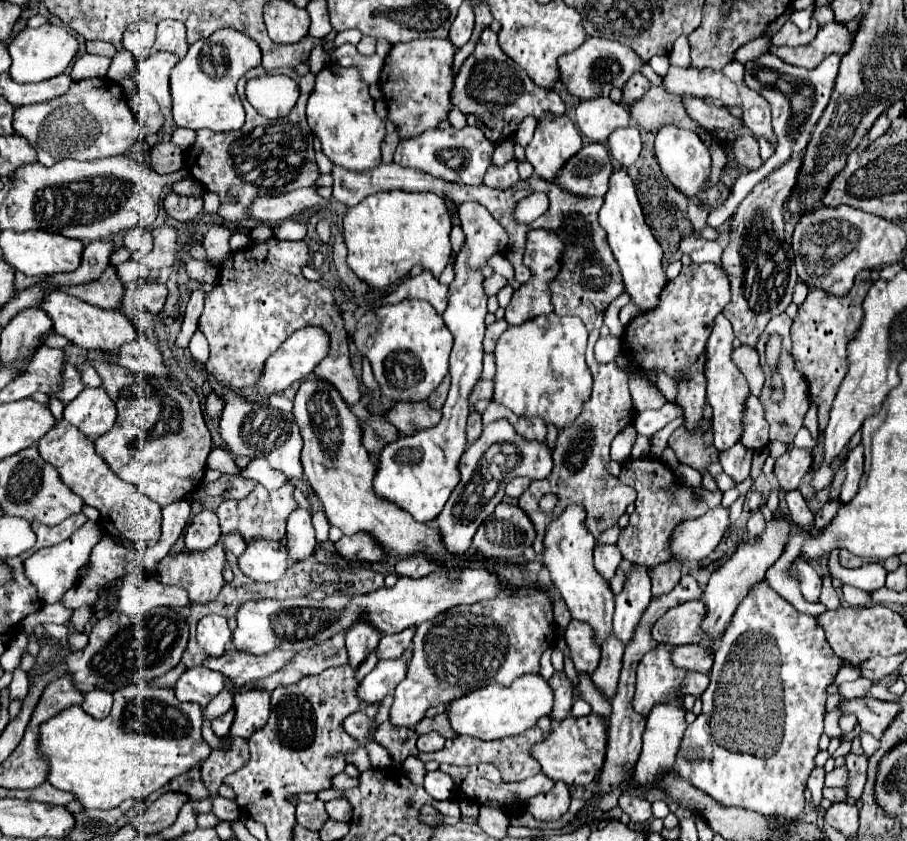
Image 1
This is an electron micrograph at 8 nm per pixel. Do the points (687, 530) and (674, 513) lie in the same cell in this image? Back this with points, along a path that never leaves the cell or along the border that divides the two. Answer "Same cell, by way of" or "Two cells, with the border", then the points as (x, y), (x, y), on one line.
Two cells, with the border (668, 563), (667, 542), (669, 542), (674, 529), (682, 521), (705, 515), (709, 509)

